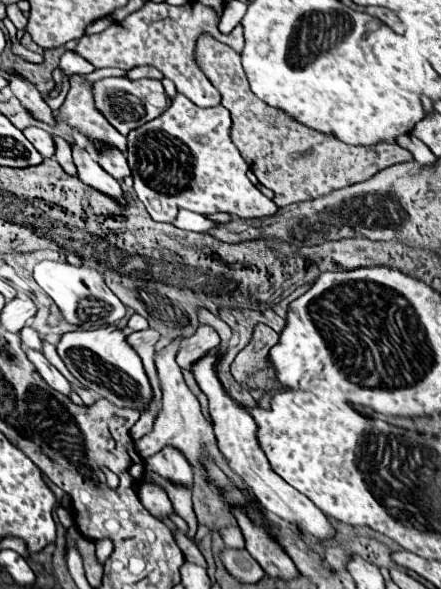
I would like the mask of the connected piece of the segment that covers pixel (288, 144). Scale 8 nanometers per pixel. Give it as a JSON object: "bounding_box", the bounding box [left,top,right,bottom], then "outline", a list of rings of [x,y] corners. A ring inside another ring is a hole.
{"bounding_box":[194,33,408,207],"outline":[[[202,33],[196,41],[194,51],[196,63],[202,73],[212,81],[212,85],[222,95],[222,105],[232,115],[232,141],[238,147],[244,161],[250,165],[252,173],[258,181],[274,191],[274,203],[278,207],[296,203],[296,201],[312,201],[322,195],[328,195],[336,189],[360,183],[390,167],[394,163],[408,161],[408,151],[398,143],[380,141],[376,145],[348,145],[336,139],[334,135],[326,135],[322,131],[314,131],[304,123],[292,119],[284,111],[266,105],[260,101],[248,85],[248,79],[242,71],[240,53],[232,47],[220,43],[208,33]]]}

